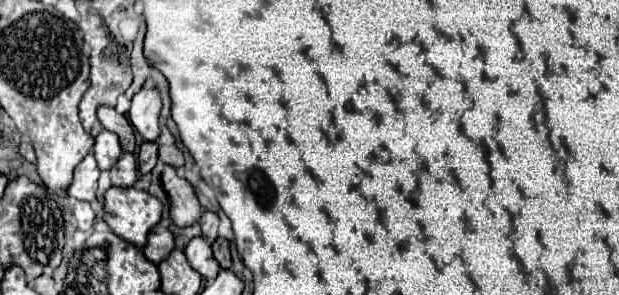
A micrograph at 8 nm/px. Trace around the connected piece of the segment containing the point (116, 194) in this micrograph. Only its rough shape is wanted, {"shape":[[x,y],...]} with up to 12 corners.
{"shape":[[110,187],[110,229],[144,247],[162,203],[138,187]]}

